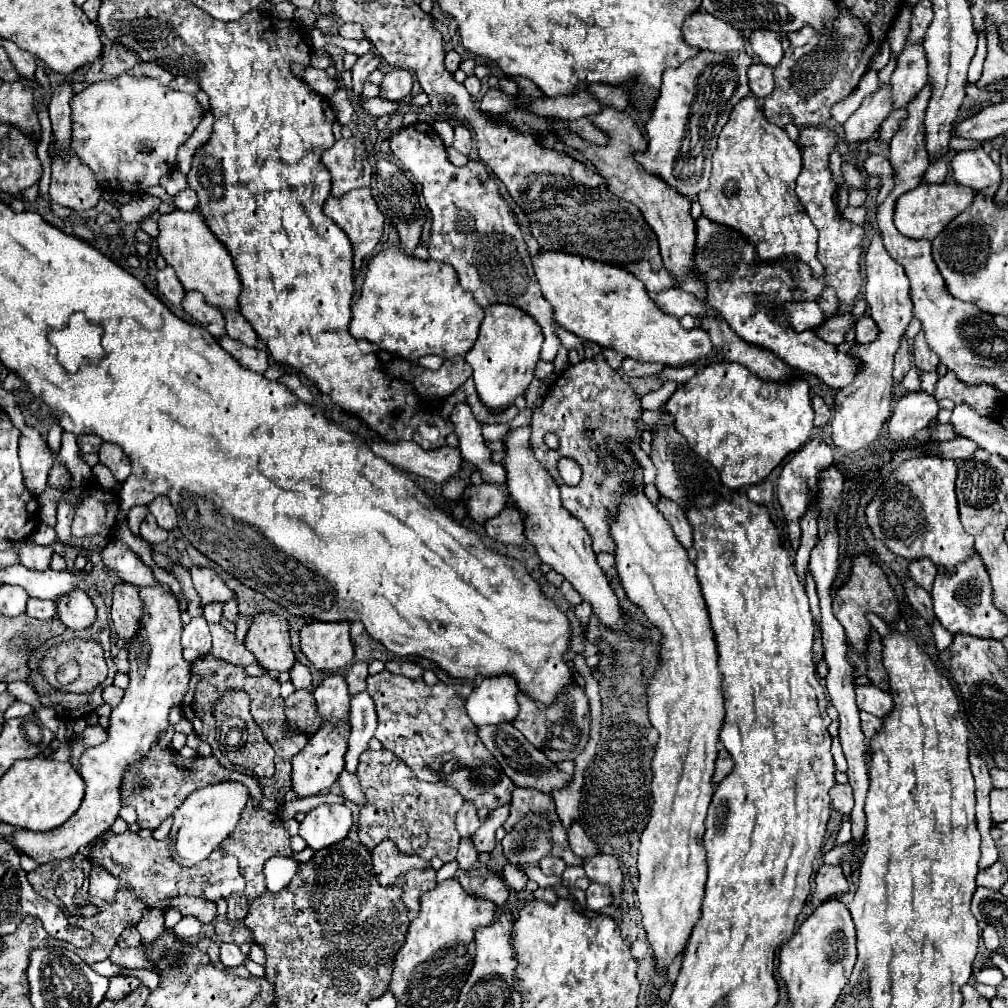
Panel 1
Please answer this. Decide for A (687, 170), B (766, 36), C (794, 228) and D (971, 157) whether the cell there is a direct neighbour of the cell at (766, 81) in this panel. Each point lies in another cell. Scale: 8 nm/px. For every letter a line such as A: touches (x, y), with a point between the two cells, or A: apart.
A: touches (748, 79)
B: touches (766, 64)
C: touches (756, 98)
D: apart

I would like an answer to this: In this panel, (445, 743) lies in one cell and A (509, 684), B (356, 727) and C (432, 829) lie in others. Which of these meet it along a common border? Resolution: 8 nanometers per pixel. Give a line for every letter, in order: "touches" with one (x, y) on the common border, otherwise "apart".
A: touches (466, 711)
B: touches (374, 710)
C: touches (420, 779)

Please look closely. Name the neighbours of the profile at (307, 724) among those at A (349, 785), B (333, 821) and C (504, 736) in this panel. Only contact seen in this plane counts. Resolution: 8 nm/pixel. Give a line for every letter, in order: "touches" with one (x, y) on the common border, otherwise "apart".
A: apart
B: apart
C: apart

